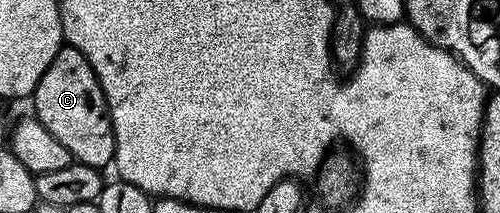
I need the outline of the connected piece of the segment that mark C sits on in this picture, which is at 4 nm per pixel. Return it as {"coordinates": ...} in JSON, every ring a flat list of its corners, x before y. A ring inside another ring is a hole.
{"coordinates":[[65,44,54,55,50,67,46,67,46,75,38,79,36,92,30,98,36,104,34,116,37,121,70,151,70,155,79,164,89,165,103,170,104,165,111,166,116,155,116,140,112,115,108,111,108,100,104,97,102,87,94,75,94,67,73,45]]}

